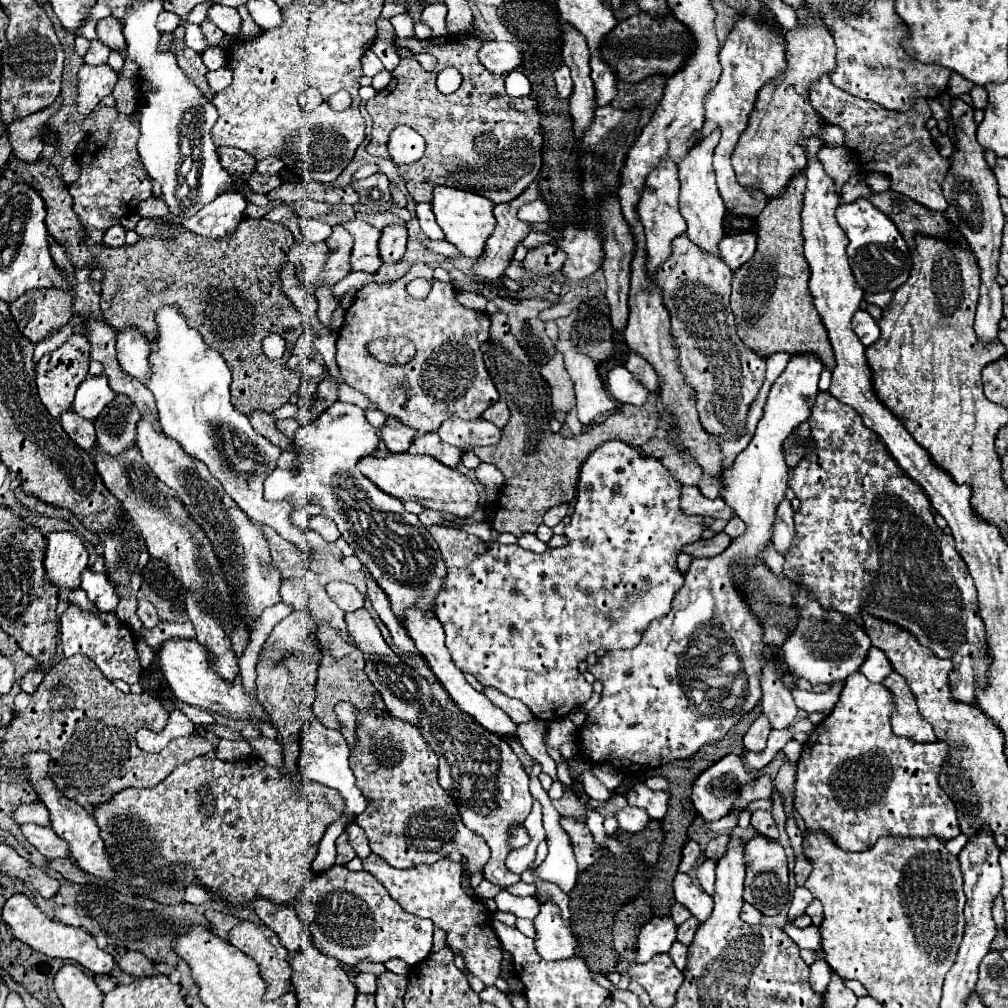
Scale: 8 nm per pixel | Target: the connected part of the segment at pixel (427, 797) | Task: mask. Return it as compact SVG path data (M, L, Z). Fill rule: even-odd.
M357 713L357 747L351 751L351 765L355 769L359 789L369 799L367 809L357 817L357 825L365 829L369 839L369 847L373 853L381 855L389 865L397 869L411 869L423 863L435 863L445 859L453 849L457 849L467 859L467 873L473 875L483 871L489 861L491 851L483 837L473 833L463 825L457 815L457 807L447 791L437 783L437 755L431 751L429 743L421 735L421 731L395 717L375 717L375 713Z

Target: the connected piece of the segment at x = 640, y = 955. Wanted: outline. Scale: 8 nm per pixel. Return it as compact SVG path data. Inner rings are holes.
M659 917L653 919L649 923L645 923L639 931L639 943L637 943L637 951L635 951L635 959L631 963L625 965L620 982L616 985L618 989L627 989L629 985L629 977L627 971L631 965L639 965L639 963L647 963L653 955L657 953L667 953L671 943L677 939L675 937L675 925L669 917Z

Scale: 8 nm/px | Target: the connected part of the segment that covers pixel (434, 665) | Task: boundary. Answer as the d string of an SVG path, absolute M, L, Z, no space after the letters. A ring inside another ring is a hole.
M407 609L405 613L405 629L409 631L409 637L415 641L415 647L419 649L419 653L425 657L427 665L431 667L431 671L437 675L437 679L441 681L441 685L447 689L447 693L451 695L451 699L457 703L457 707L461 711L465 711L467 715L471 715L475 721L479 721L483 727L487 727L491 733L497 733L499 737L507 739L507 737L513 737L517 733L517 723L507 715L503 713L503 709L499 709L497 705L493 705L485 693L473 689L463 671L451 661L451 655L447 653L447 645L445 645L445 633L443 633L443 625L439 625L439 619L433 615L433 613L421 613L419 609Z

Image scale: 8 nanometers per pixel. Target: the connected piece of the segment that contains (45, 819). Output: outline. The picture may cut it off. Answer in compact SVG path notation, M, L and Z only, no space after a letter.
M31 803L31 805L21 805L13 813L13 819L23 823L37 823L37 825L49 825L49 813L43 803Z

